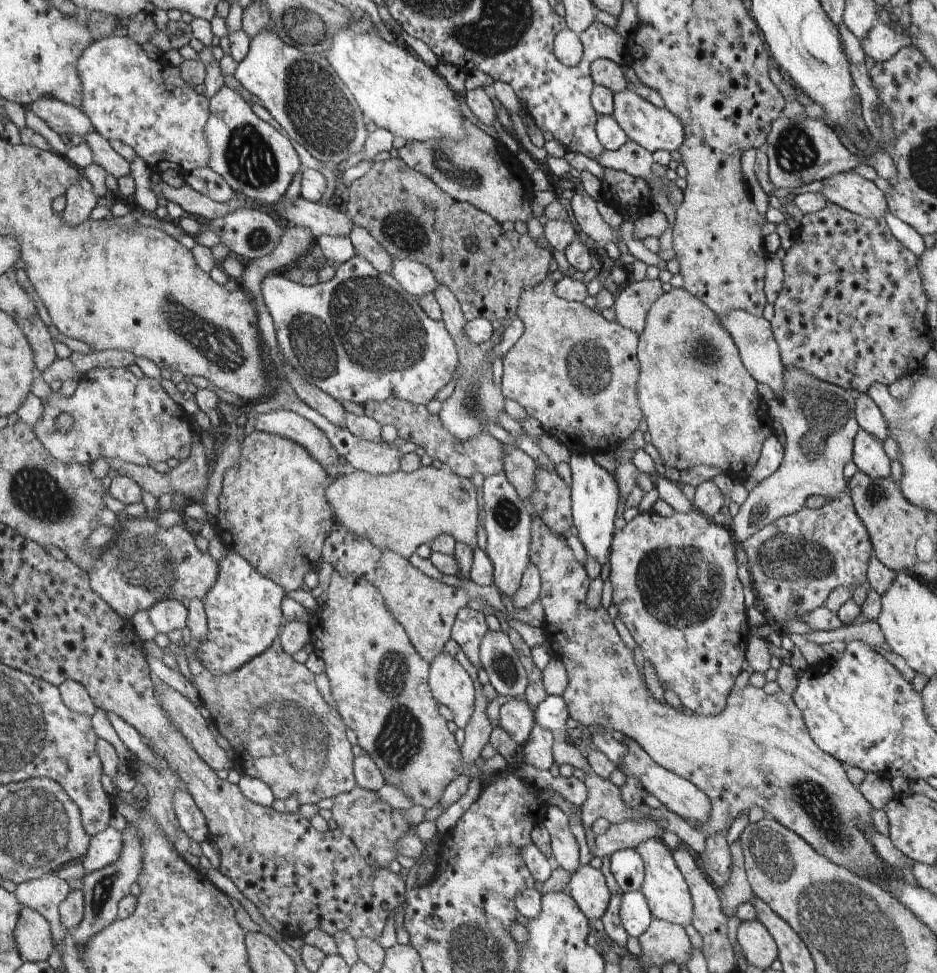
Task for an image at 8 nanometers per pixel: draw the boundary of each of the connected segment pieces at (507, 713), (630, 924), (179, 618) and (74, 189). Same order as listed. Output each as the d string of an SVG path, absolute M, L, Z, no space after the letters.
M509 700L500 707L500 726L516 741L519 745L528 740L530 731L534 726L535 714L528 706L526 700Z
M642 889L626 891L621 896L620 916L629 936L640 938L650 929L654 915Z
M178 599L155 602L148 609L148 614L157 632L167 634L171 630L182 630L187 626L187 607Z
M83 175L64 195L67 205L62 216L70 226L76 226L88 220L90 212L98 206L98 199L100 198L94 192L93 183Z

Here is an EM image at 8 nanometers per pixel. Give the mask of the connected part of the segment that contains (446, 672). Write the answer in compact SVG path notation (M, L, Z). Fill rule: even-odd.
M440 654L430 662L430 690L436 700L453 712L458 728L465 728L474 714L472 678L452 655Z

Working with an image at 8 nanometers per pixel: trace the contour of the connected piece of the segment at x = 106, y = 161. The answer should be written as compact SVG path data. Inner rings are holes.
M93 131L83 142L92 149L93 162L102 166L107 174L117 179L131 174L131 163L122 158L100 133Z

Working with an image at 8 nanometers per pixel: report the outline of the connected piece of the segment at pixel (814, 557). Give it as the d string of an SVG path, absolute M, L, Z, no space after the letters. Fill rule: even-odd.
M848 492L819 509L804 508L796 514L780 517L741 545L749 558L752 590L756 590L763 600L765 616L783 633L786 631L782 629L782 625L793 619L800 621L804 613L824 605L831 590L837 586L855 588L863 584L867 580L869 558L874 555L867 528L859 519Z

